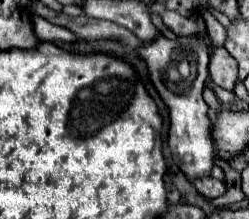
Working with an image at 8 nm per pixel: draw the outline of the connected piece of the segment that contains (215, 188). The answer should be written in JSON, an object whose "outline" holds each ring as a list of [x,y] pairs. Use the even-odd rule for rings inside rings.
{"outline":[[[208,177],[208,179],[198,179],[198,181],[192,181],[194,183],[194,187],[198,189],[198,193],[202,193],[204,197],[220,197],[220,195],[224,195],[226,193],[226,183],[222,183],[222,181],[218,181],[218,179],[212,179],[212,177]]]}

